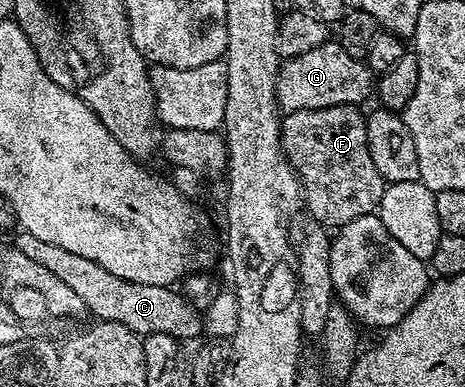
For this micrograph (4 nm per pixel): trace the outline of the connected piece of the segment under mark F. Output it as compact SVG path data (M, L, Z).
M355 105L318 107L287 114L280 122L284 157L300 180L302 205L319 226L343 227L354 219L376 213L386 188L370 159L366 143L366 117Z

